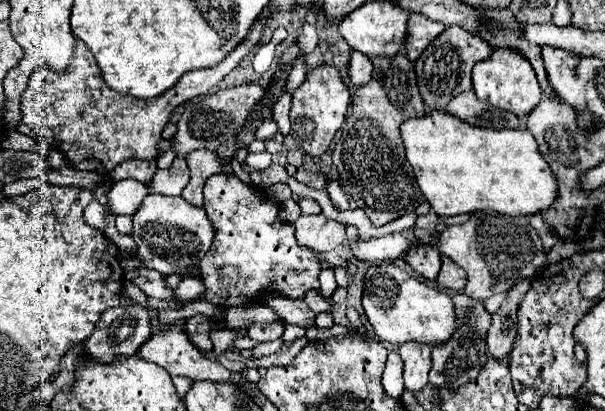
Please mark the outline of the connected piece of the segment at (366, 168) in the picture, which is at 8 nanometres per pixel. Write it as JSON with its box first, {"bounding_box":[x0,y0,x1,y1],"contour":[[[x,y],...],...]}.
{"bounding_box":[333,53,427,227],"contour":[[[405,53],[391,59],[375,57],[373,65],[373,79],[355,91],[351,115],[337,133],[333,163],[341,175],[345,193],[357,201],[375,227],[381,227],[415,211],[415,207],[423,203],[423,193],[405,159],[399,127],[407,119],[427,115],[427,111],[417,89],[413,63]]]}

